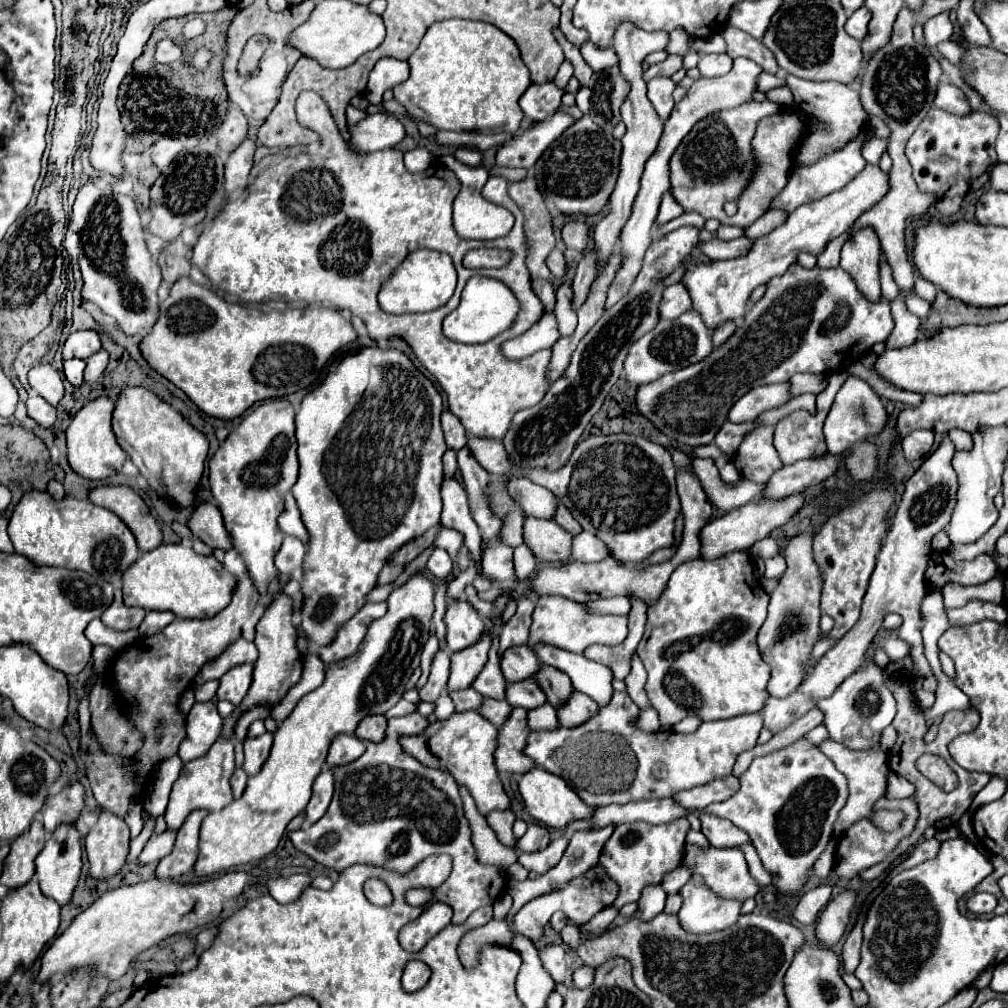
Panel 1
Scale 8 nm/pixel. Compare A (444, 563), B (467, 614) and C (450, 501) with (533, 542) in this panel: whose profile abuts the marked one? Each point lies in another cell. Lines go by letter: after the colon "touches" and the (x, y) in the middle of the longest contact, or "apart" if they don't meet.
A: apart
B: apart
C: apart

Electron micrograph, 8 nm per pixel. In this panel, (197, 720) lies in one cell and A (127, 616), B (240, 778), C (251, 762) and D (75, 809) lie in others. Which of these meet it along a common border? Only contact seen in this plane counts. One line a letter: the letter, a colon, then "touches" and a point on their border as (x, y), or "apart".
A: apart
B: apart
C: apart
D: apart

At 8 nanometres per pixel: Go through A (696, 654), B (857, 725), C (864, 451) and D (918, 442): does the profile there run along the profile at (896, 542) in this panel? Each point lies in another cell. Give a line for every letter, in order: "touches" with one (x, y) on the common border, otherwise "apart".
A: touches (764, 704)
B: touches (839, 683)
C: apart
D: touches (931, 451)

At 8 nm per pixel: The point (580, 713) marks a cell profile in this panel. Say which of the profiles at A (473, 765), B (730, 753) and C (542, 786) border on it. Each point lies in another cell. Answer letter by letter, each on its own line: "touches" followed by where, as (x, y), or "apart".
A: apart
B: touches (580, 722)
C: apart

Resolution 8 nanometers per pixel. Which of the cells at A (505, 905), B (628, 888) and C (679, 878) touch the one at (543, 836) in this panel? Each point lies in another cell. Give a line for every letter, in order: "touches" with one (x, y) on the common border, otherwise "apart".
A: apart
B: apart
C: apart

